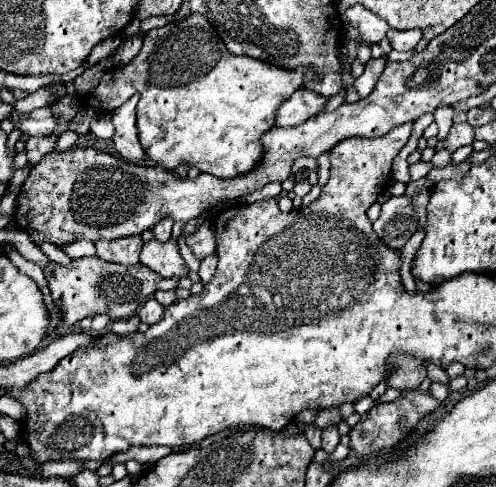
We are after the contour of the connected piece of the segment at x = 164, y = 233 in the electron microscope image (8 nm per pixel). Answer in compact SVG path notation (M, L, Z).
M162 220L160 224L156 224L156 228L152 228L154 238L160 242L168 242L172 236L172 220Z

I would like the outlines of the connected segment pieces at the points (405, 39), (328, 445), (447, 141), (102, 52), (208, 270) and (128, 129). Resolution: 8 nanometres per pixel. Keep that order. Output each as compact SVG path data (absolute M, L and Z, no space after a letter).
M418 28L416 30L388 30L386 38L390 40L390 44L392 44L394 50L408 52L408 50L416 48L416 44L422 38L422 32Z
M328 426L322 430L322 450L326 454L332 454L334 448L338 446L338 442L340 442L340 434L338 434L336 426Z
M466 122L464 124L454 124L448 132L448 136L444 138L444 148L454 152L456 148L472 144L472 142L474 142L474 128L468 126Z
M112 36L112 38L108 38L108 40L100 42L100 44L92 50L92 54L88 56L88 64L90 64L90 66L94 66L94 64L96 64L96 62L100 62L102 58L112 56L120 44L122 44L122 38L120 38L120 36Z
M216 254L208 256L208 260L202 260L198 274L200 274L200 280L202 280L202 284L204 284L204 286L212 280L214 270L216 270L216 264L218 264L218 256L216 256Z
M136 92L130 100L126 100L114 114L112 122L116 126L116 136L114 136L114 146L116 152L130 162L138 162L146 158L144 148L140 146L138 140L138 130L136 130L136 104L140 100L140 94Z

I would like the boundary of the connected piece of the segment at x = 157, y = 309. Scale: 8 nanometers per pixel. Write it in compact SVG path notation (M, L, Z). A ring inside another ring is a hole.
M150 298L150 300L138 310L138 316L140 316L140 320L142 320L144 324L156 324L156 322L162 320L164 308L162 308L162 304L158 304L154 298Z

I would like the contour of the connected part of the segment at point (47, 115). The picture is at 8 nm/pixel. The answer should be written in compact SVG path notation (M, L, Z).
M38 108L30 114L20 116L14 126L26 136L48 136L56 128L56 118L52 116L50 108Z

